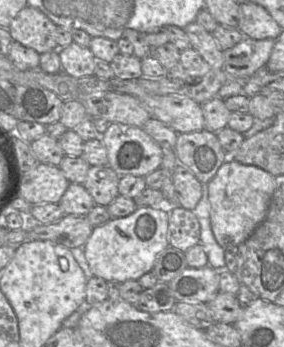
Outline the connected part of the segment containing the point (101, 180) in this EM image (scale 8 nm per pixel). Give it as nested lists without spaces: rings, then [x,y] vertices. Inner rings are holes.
[[[108,164],[90,166],[83,185],[93,197],[95,204],[107,206],[119,195],[119,178]]]

